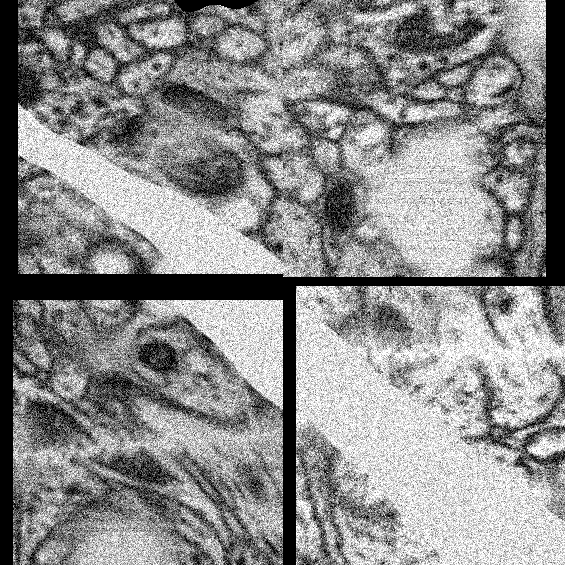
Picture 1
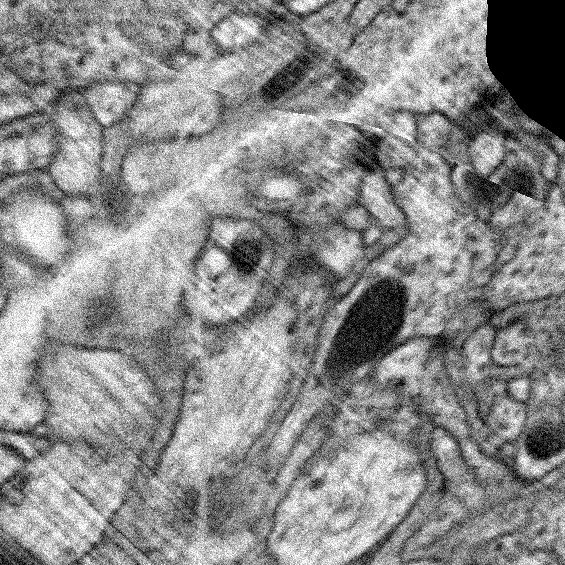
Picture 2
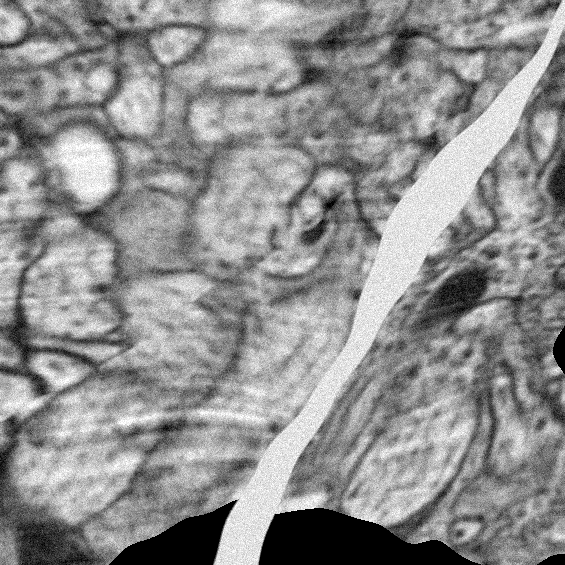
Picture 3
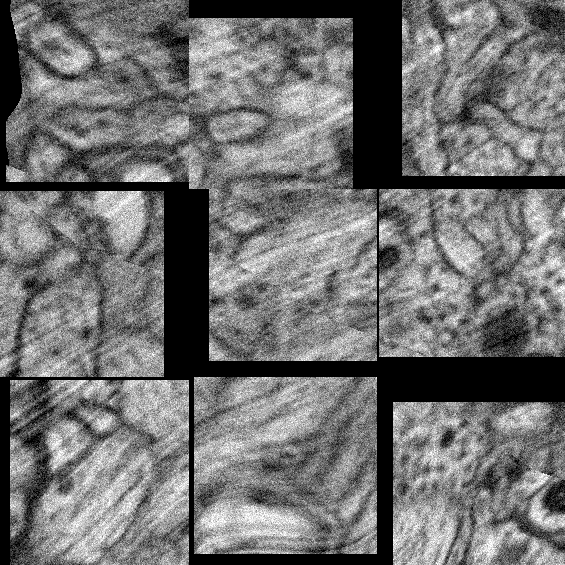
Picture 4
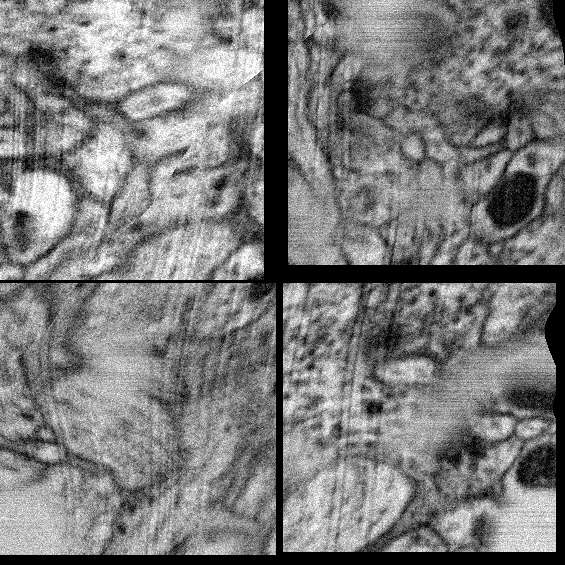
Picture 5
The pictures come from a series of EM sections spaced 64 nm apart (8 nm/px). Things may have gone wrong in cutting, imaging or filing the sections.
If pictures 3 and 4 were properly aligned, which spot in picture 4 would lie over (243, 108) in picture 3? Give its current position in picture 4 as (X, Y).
(282, 188)

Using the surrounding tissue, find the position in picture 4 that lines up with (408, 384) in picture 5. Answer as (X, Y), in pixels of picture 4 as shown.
(513, 429)

